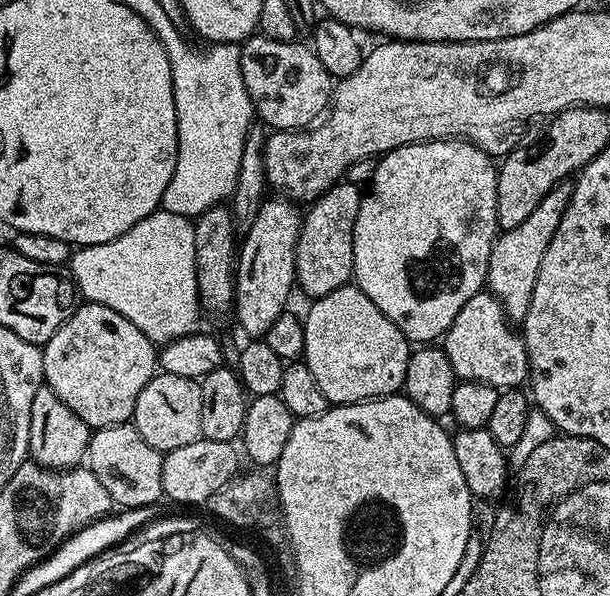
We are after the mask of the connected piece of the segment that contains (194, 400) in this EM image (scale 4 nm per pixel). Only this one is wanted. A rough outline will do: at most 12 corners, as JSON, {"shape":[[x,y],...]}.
{"shape":[[160,370],[131,423],[162,454],[201,439],[199,380]]}

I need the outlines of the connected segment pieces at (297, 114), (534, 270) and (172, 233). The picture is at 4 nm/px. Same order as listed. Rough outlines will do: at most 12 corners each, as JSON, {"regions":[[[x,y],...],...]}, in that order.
{"regions":[[[253,34],[242,76],[255,115],[304,130],[334,77],[311,47]],[[573,185],[553,186],[492,244],[486,288],[524,321]],[[159,208],[79,247],[85,301],[155,344],[199,329],[195,229]]]}

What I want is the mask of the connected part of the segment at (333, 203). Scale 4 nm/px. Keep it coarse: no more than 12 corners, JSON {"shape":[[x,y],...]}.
{"shape":[[341,182],[305,211],[296,282],[319,298],[353,279],[362,192]]}

